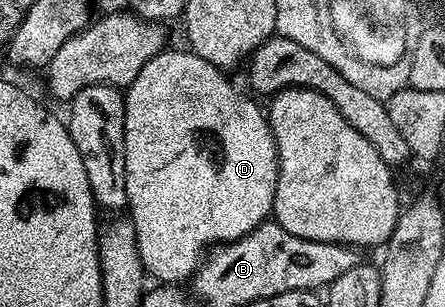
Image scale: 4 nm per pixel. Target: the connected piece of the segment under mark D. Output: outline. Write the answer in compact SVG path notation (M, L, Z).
M164 49L157 57L149 60L141 69L141 73L137 73L135 80L125 89L125 189L129 218L137 233L137 249L143 262L144 272L150 278L152 275L155 281L163 285L179 285L190 280L208 250L207 243L211 243L210 245L232 243L234 239L245 237L262 223L268 222L275 206L279 172L277 145L271 132L271 122L267 120L264 108L262 106L259 108L249 96L242 95L223 76L226 74L220 68L209 65L209 61L205 61L194 51L171 50Z

